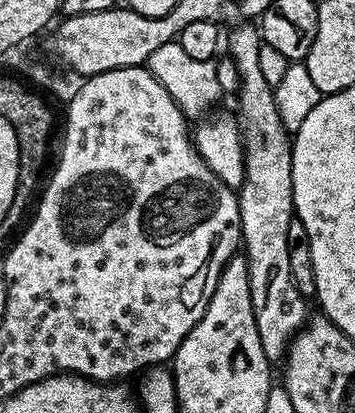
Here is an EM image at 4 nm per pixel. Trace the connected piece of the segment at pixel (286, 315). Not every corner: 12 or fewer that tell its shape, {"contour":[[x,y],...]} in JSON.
{"contour":[[261,30],[227,36],[245,149],[241,238],[263,354],[311,312],[291,278],[293,142],[259,66]]}

